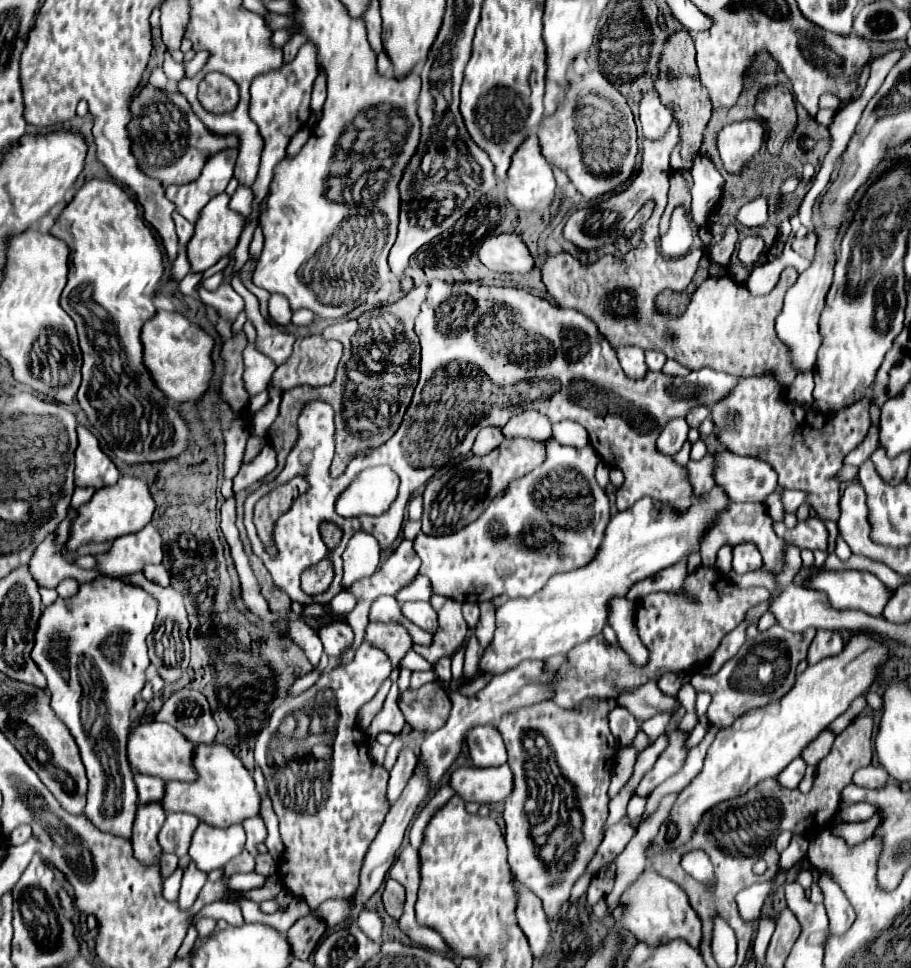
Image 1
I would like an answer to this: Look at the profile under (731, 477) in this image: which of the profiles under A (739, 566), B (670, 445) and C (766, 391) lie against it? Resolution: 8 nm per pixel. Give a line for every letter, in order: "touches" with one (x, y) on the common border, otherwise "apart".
A: apart
B: apart
C: touches (757, 458)

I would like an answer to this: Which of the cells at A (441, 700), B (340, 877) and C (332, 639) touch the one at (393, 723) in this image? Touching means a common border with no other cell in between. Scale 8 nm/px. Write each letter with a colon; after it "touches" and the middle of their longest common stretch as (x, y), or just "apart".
A: touches (400, 708)
B: touches (365, 738)
C: apart

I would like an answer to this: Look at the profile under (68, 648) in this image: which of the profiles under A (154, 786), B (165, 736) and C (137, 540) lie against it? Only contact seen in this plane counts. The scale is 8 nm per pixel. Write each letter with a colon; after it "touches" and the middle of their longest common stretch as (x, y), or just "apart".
A: touches (136, 788)
B: touches (127, 751)
C: touches (110, 576)

